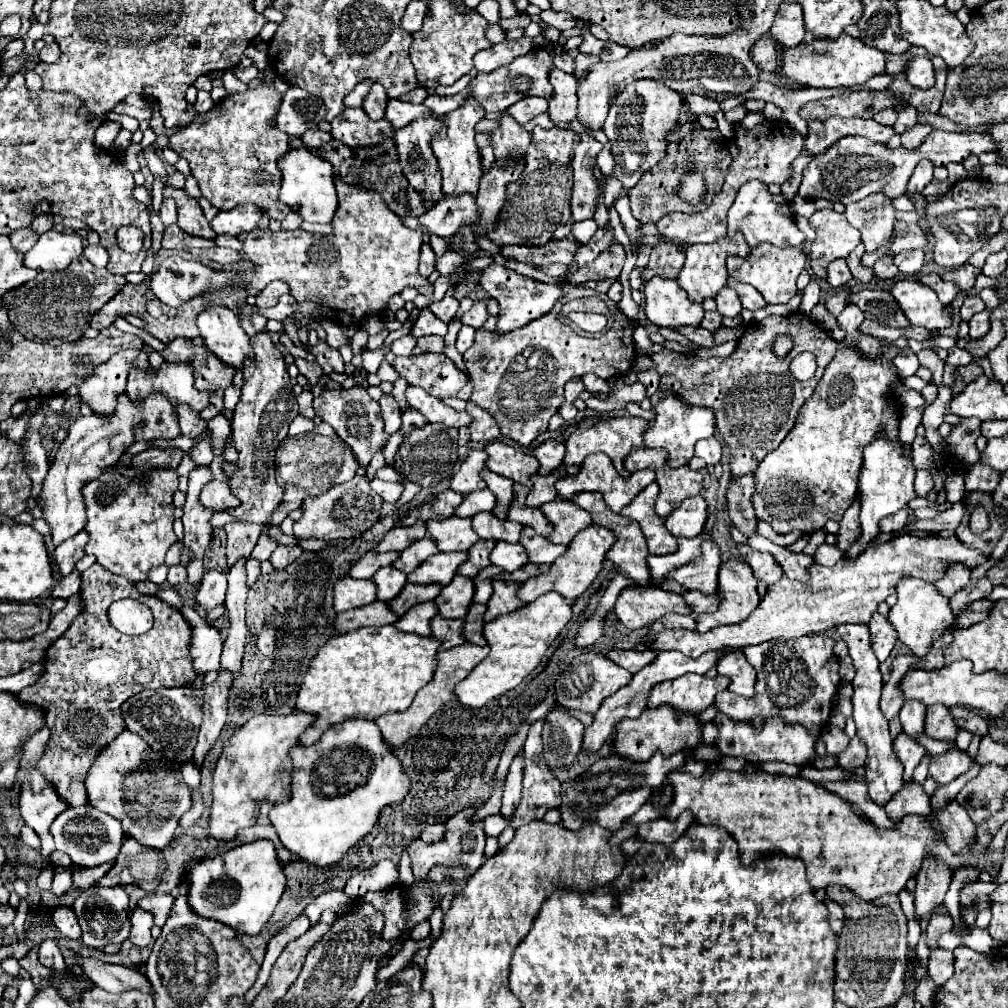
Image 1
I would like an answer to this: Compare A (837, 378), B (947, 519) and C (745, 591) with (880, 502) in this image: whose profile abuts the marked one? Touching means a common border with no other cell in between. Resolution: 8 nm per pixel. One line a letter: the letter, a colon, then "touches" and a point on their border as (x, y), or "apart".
A: touches (862, 454)
B: apart
C: apart

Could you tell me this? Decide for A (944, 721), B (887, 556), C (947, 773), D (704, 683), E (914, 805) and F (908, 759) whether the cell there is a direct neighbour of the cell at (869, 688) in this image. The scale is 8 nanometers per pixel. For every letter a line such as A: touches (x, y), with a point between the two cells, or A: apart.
A: apart
B: touches (851, 622)
C: apart
D: apart
E: touches (894, 796)
F: touches (900, 762)

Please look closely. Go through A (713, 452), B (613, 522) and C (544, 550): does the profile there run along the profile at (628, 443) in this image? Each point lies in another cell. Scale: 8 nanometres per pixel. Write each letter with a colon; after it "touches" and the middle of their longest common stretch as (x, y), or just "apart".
A: apart
B: apart
C: apart

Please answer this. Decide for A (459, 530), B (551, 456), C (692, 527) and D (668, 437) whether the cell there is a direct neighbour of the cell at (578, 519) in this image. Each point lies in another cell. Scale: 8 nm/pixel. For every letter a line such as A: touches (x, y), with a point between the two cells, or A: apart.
A: apart
B: apart
C: apart
D: apart

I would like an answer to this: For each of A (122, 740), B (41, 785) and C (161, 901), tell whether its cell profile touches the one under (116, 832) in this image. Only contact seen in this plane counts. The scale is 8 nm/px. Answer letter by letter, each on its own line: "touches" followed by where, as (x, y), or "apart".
A: touches (110, 815)
B: touches (52, 837)
C: apart

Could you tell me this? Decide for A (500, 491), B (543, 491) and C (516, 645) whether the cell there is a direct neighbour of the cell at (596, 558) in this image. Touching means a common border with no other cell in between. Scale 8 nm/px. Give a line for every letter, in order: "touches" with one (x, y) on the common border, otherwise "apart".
A: apart
B: apart
C: touches (551, 591)

